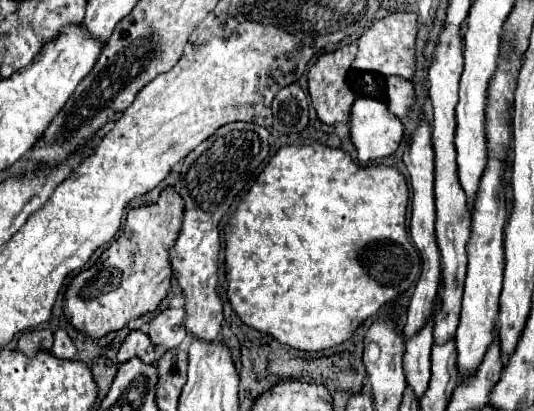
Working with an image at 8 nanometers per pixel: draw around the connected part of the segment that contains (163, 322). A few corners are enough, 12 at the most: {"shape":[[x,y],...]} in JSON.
{"shape":[[184,307],[160,311],[148,325],[152,343],[164,351],[188,335]]}

